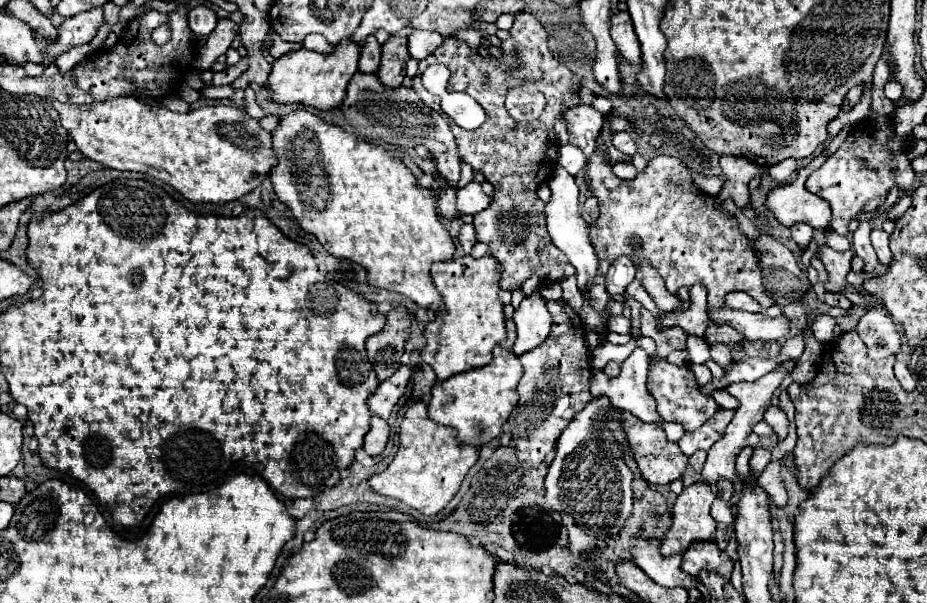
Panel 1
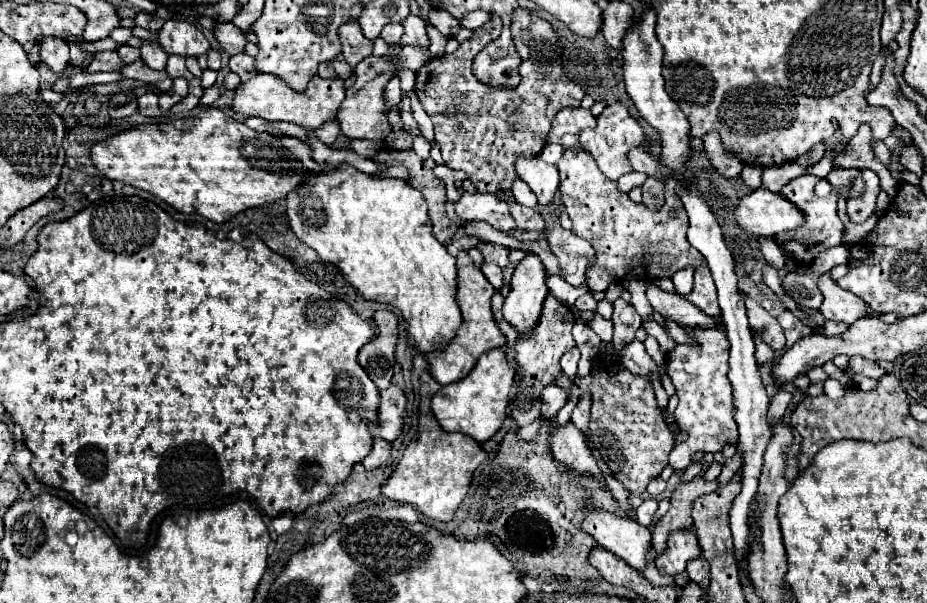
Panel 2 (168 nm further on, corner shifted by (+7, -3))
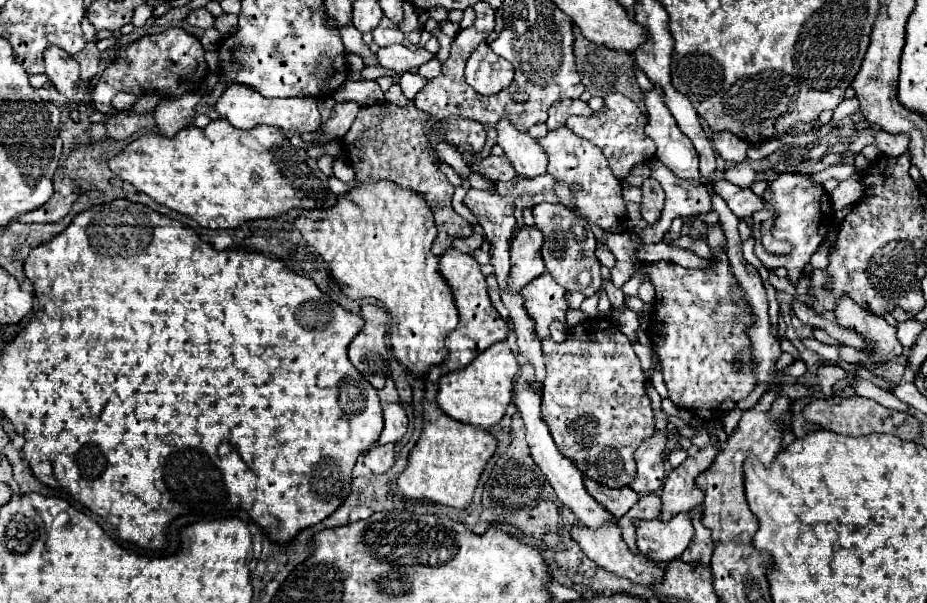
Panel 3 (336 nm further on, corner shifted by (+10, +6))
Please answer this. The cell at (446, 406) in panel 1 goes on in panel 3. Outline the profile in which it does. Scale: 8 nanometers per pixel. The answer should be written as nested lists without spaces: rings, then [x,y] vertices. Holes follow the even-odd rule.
[[[507,341],[491,345],[485,353],[479,353],[471,365],[449,371],[439,379],[437,405],[453,419],[461,423],[471,423],[481,429],[489,429],[501,421],[507,411],[507,405],[513,401],[513,383],[519,373],[519,363],[511,353]]]

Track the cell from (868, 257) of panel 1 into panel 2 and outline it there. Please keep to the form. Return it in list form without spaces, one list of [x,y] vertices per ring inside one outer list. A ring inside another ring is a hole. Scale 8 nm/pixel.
[[[864,170],[862,172],[866,188],[864,194],[858,198],[850,198],[846,204],[846,212],[850,216],[852,222],[866,222],[872,214],[874,214],[874,206],[876,206],[876,196],[880,192],[880,184],[878,184],[878,176],[872,170]]]

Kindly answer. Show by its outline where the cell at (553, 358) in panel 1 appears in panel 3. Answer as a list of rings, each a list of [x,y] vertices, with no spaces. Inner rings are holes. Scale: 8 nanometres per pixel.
[[[543,273],[541,277],[533,279],[525,289],[521,289],[521,295],[525,299],[525,311],[535,323],[535,333],[543,341],[545,337],[551,337],[551,325],[555,321],[567,323],[567,299],[565,299],[565,287],[557,285],[549,273]]]

